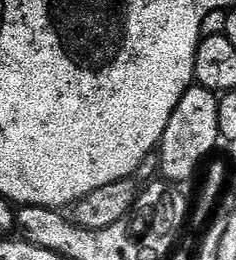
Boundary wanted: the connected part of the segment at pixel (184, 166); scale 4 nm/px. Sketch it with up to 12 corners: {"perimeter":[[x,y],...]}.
{"perimeter":[[187,89],[159,142],[159,173],[183,184],[219,145],[218,99]]}

